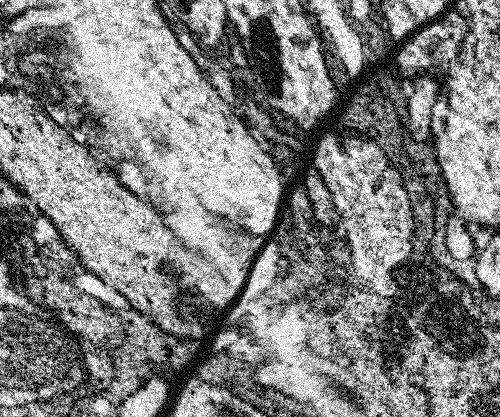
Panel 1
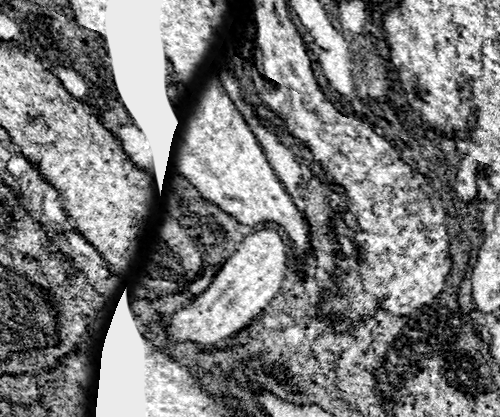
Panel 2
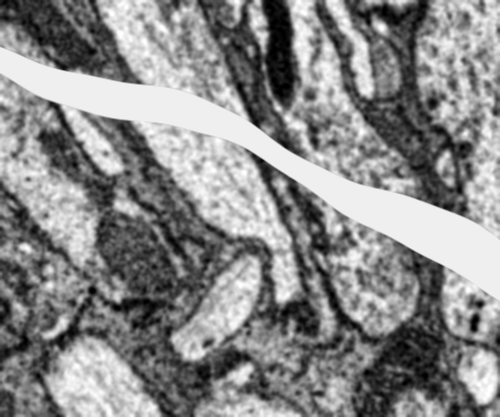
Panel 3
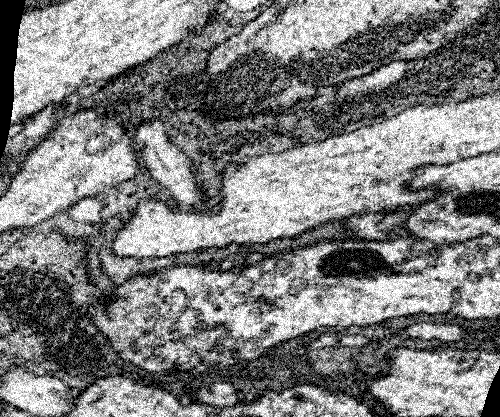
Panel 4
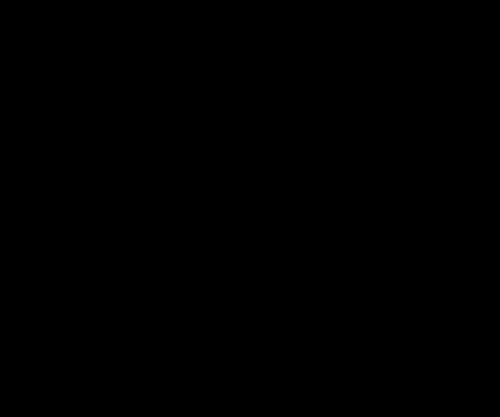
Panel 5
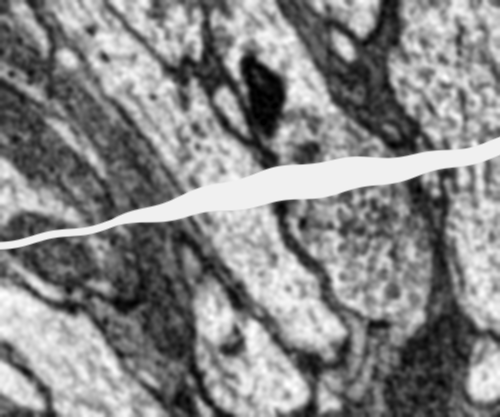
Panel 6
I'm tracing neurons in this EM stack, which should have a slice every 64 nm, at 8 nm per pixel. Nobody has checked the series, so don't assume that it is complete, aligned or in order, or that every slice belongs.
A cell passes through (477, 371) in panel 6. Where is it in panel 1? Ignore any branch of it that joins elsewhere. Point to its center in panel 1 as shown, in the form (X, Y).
(499, 263)

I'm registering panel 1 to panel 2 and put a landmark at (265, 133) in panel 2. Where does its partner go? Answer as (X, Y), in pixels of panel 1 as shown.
(278, 156)

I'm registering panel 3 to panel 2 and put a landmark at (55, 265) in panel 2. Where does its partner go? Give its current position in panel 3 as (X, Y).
(31, 263)

